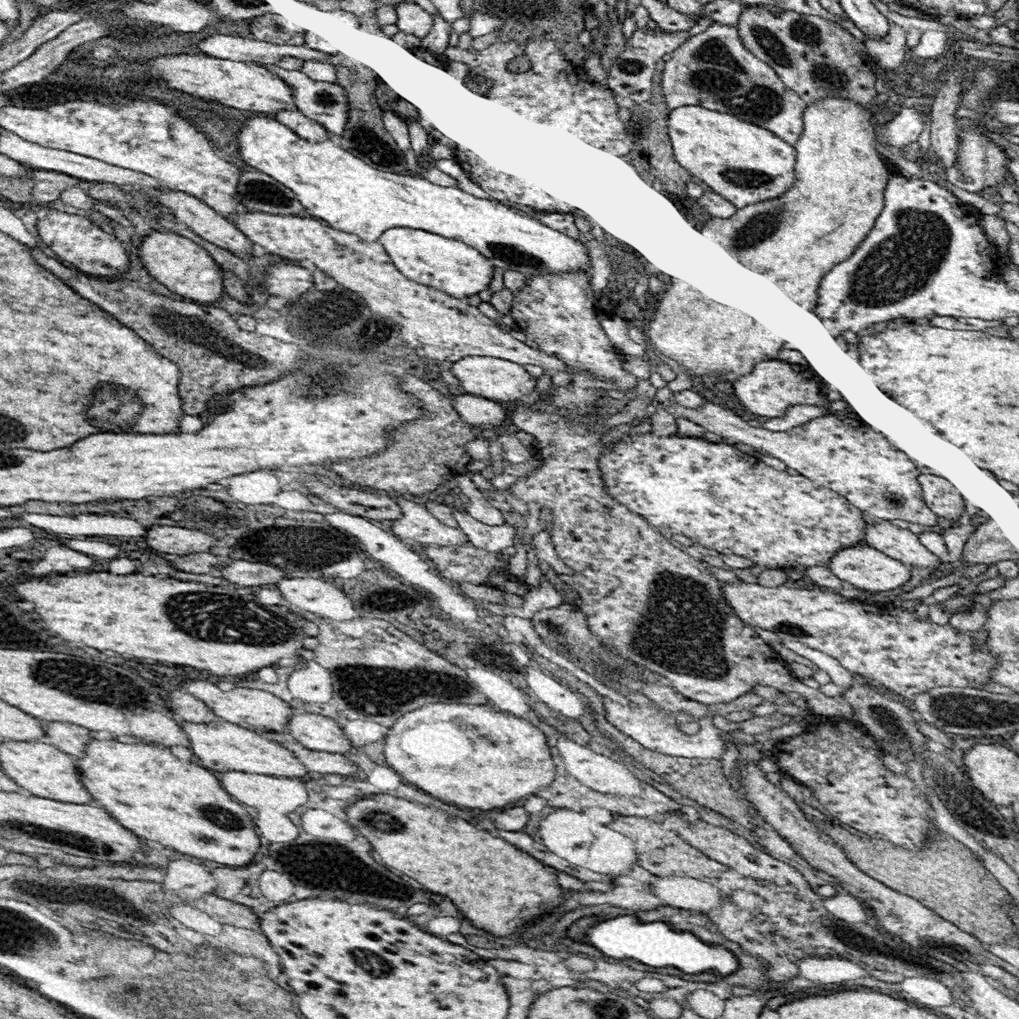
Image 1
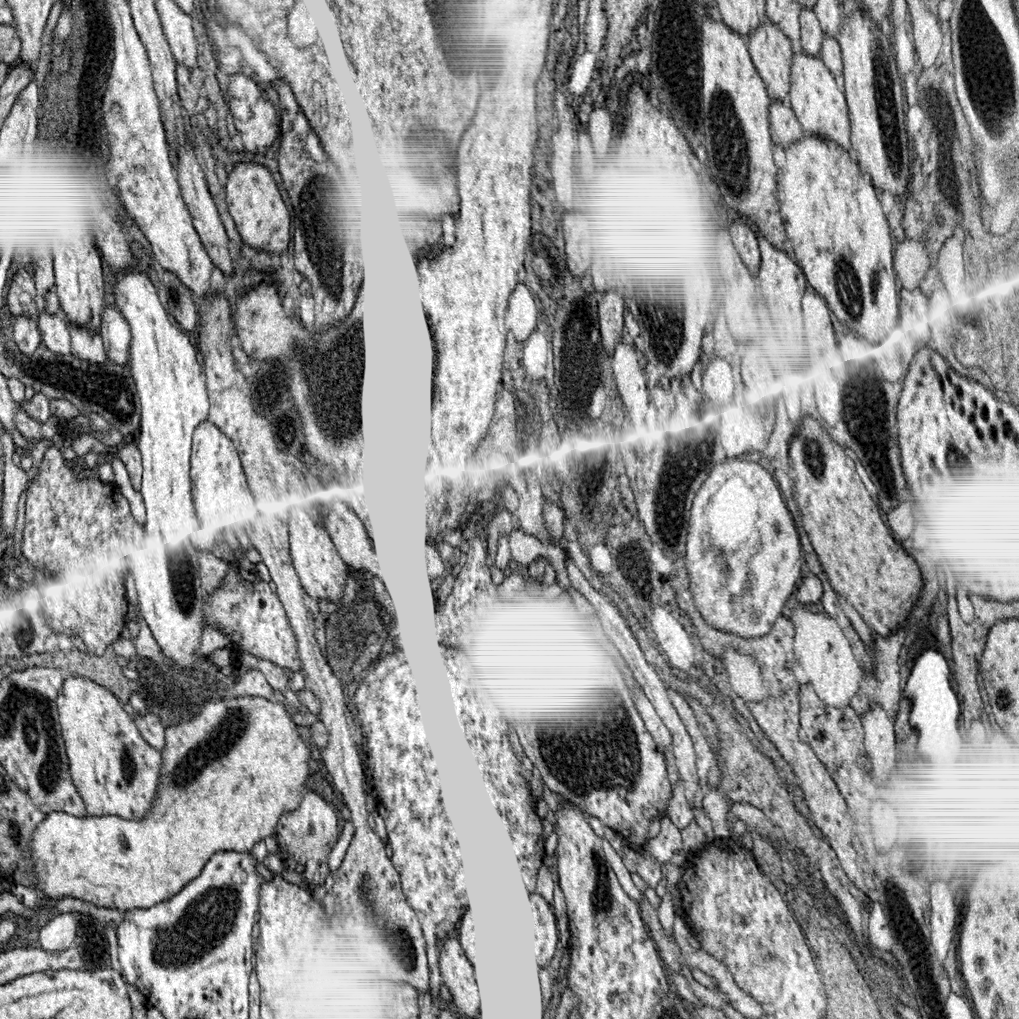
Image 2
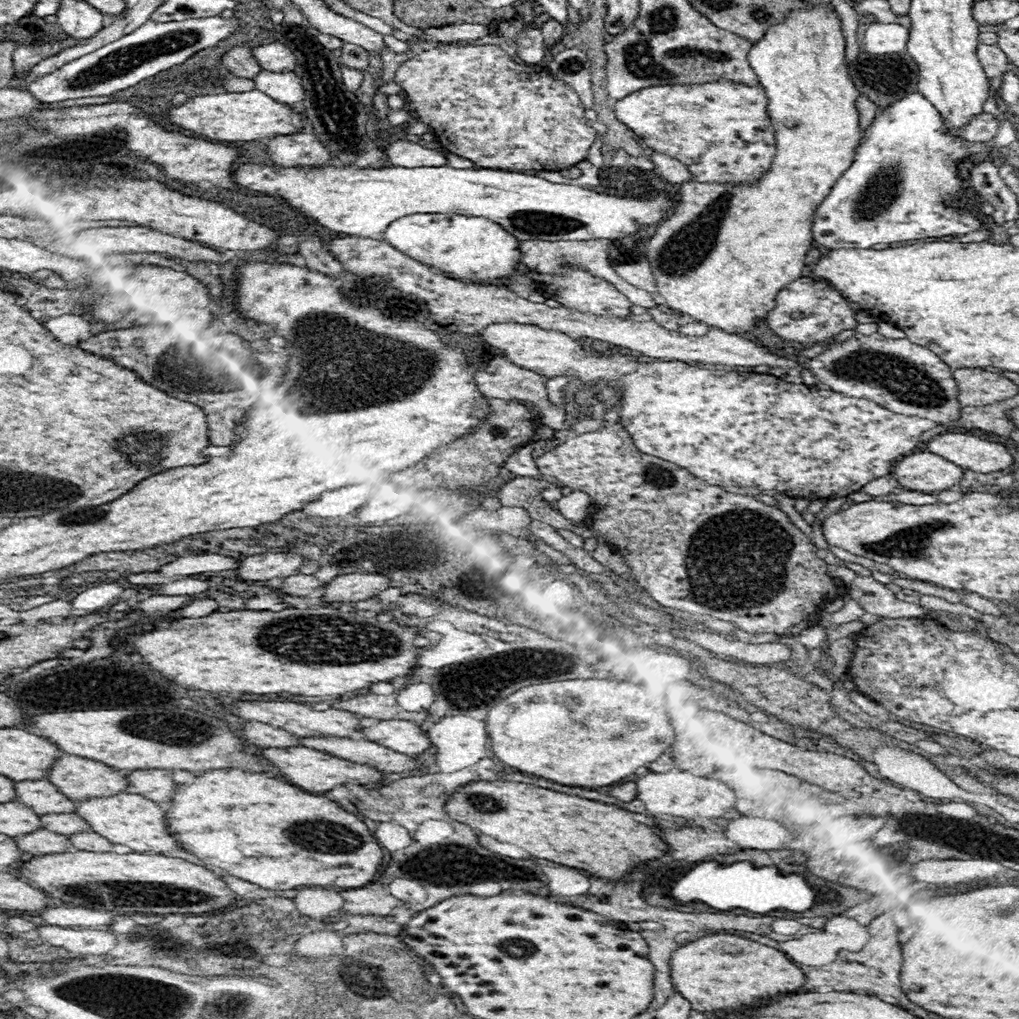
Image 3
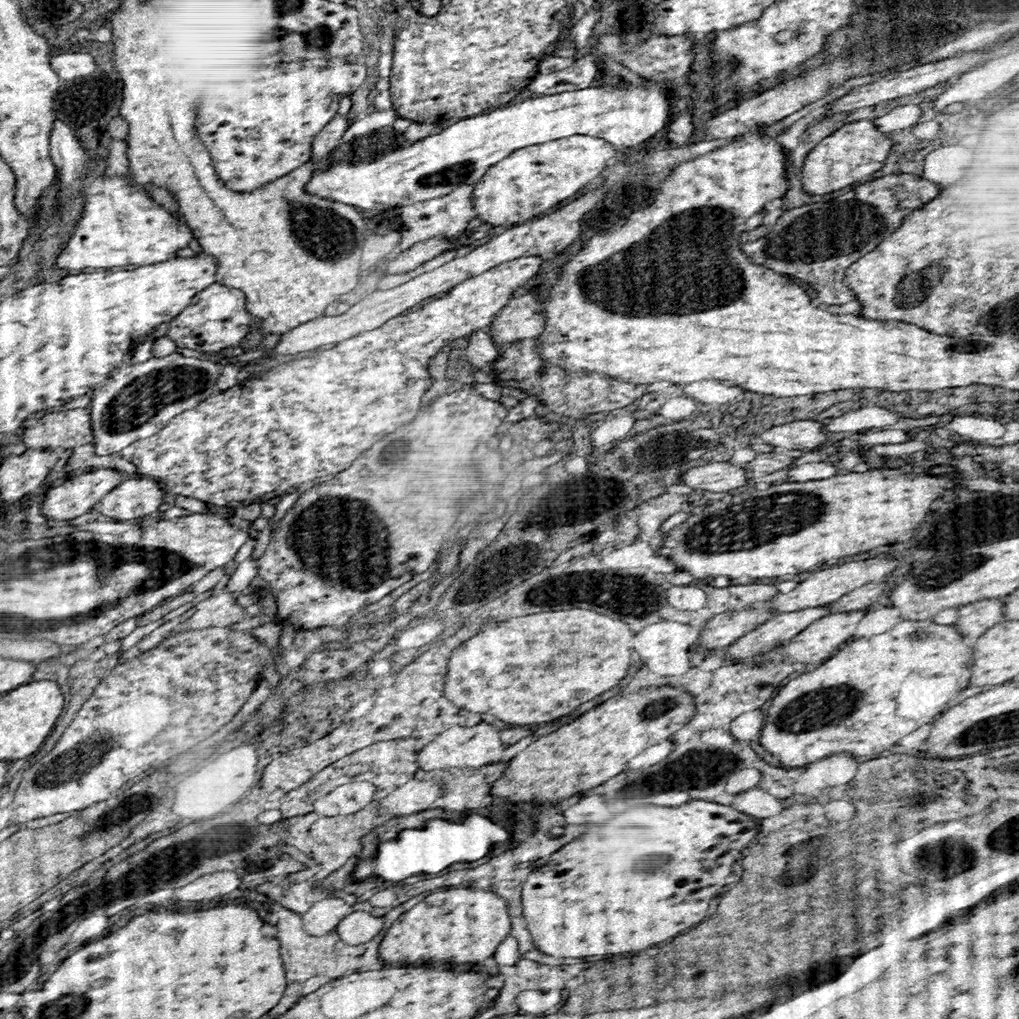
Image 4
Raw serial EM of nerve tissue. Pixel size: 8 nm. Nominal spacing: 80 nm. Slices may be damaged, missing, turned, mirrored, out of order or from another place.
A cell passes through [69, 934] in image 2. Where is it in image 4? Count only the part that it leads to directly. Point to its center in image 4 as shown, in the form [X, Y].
[71, 66]

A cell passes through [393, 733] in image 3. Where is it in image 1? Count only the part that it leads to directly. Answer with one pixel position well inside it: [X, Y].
[317, 733]

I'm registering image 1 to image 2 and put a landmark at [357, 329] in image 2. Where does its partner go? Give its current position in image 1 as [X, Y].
[276, 385]

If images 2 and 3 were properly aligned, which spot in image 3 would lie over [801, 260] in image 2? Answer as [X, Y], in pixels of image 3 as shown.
[301, 792]

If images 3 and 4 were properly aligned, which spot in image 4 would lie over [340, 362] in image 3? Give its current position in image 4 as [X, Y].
[682, 264]

